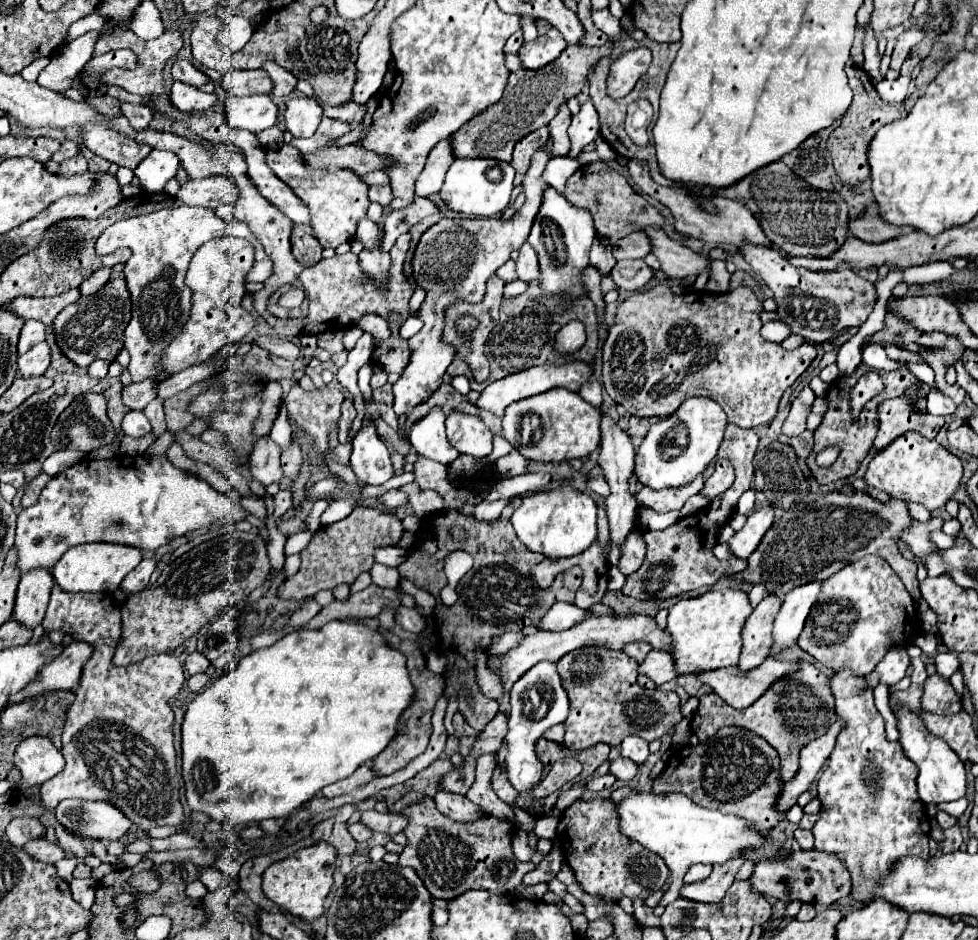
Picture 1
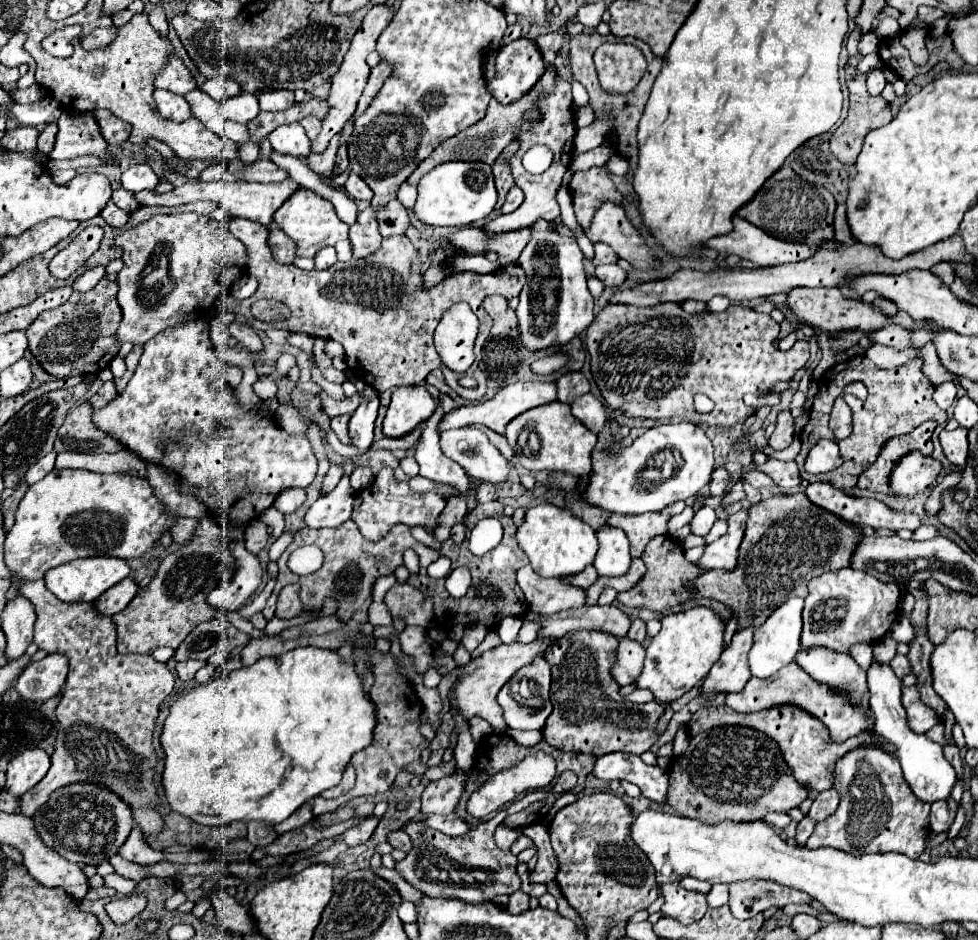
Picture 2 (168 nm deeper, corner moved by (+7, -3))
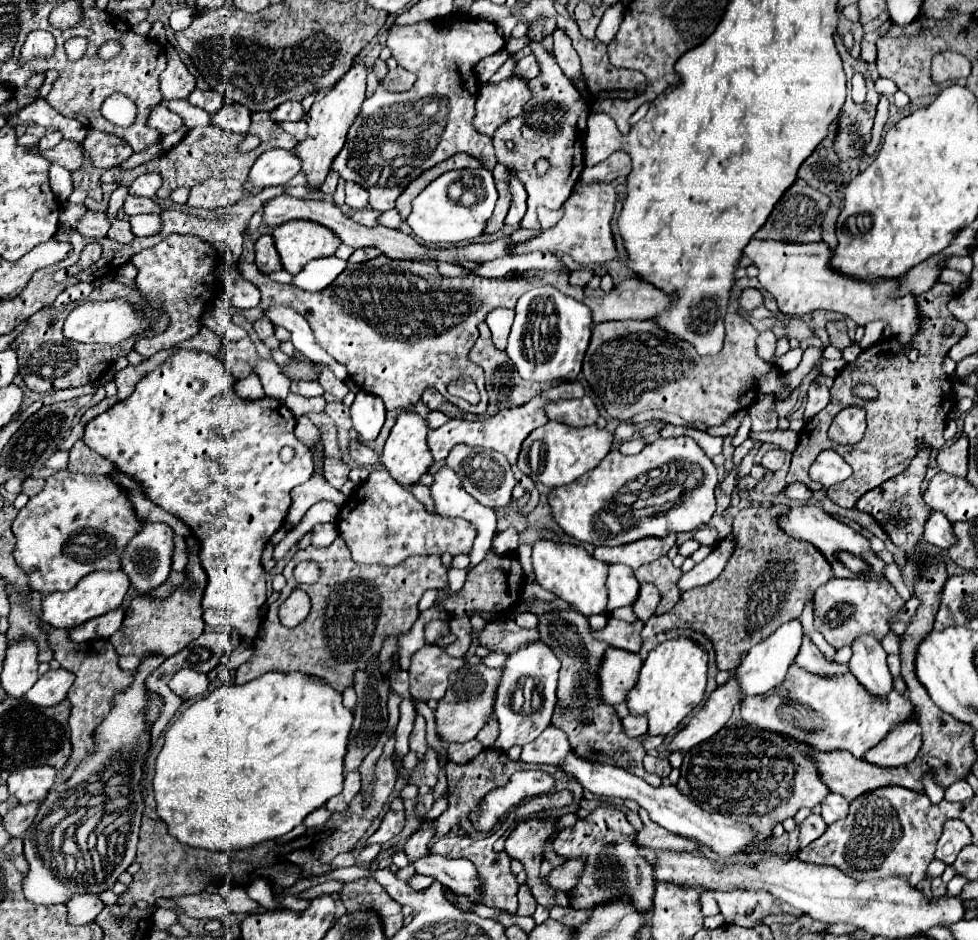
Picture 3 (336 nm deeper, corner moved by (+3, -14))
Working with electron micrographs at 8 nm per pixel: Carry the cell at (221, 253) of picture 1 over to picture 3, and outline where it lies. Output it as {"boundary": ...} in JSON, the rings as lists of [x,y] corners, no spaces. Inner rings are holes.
{"boundary":[[[177,351],[169,361],[165,361],[159,369],[155,369],[153,373],[149,373],[147,377],[143,377],[133,395],[127,397],[125,401],[119,401],[117,405],[113,405],[109,411],[101,413],[99,417],[95,417],[91,423],[87,423],[87,431],[83,435],[83,441],[93,449],[97,451],[101,457],[109,459],[117,471],[133,477],[137,483],[145,483],[147,485],[141,485],[143,487],[143,493],[155,503],[159,505],[161,509],[165,509],[167,513],[175,515],[177,519],[181,519],[193,533],[193,537],[199,541],[201,549],[199,549],[199,561],[201,561],[201,567],[205,569],[207,573],[207,587],[205,587],[205,595],[203,595],[203,607],[213,607],[217,609],[225,619],[227,623],[245,639],[245,641],[251,641],[259,629],[259,609],[263,607],[265,599],[267,599],[267,589],[265,589],[265,573],[263,573],[263,567],[261,567],[261,553],[265,549],[265,545],[269,543],[269,539],[273,537],[273,533],[285,523],[285,517],[287,517],[287,511],[289,511],[289,505],[291,505],[291,489],[309,481],[311,475],[313,475],[313,461],[311,461],[311,451],[295,437],[293,429],[295,429],[295,415],[289,411],[289,407],[279,401],[279,399],[269,399],[269,397],[263,397],[263,399],[257,399],[257,401],[249,401],[249,399],[241,399],[235,391],[233,391],[233,377],[225,371],[225,367],[221,365],[221,361],[215,357],[215,355],[209,355],[209,353],[199,353],[199,351]],[[289,445],[295,449],[295,455],[289,463],[283,463],[279,459],[279,451]],[[201,477],[205,477],[205,485],[189,485],[191,481],[199,481]]]}

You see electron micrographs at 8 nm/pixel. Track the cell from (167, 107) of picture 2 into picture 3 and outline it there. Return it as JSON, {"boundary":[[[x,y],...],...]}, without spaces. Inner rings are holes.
{"boundary":[[[163,103],[157,105],[157,107],[153,107],[147,123],[149,123],[149,127],[157,129],[161,135],[169,135],[169,133],[177,131],[183,125],[181,117],[179,115],[173,115],[173,111],[169,111]]]}

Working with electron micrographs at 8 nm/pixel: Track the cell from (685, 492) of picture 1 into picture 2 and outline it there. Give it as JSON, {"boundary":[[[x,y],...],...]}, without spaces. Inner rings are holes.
{"boundary":[[[677,502],[671,504],[669,508],[661,510],[661,512],[649,512],[649,514],[641,514],[641,516],[617,516],[613,514],[607,524],[617,526],[621,530],[625,530],[629,542],[631,542],[631,556],[641,556],[647,542],[657,536],[657,534],[665,534],[667,532],[667,520],[673,514],[683,512],[685,502]]]}

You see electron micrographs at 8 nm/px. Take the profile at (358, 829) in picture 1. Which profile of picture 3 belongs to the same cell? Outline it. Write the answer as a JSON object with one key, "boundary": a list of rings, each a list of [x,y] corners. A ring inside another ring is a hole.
{"boundary":[[[387,811],[383,821],[381,821],[379,831],[369,839],[369,845],[387,843],[389,839],[393,839],[393,837],[397,837],[401,833],[403,825],[405,825],[405,813],[403,811]]]}

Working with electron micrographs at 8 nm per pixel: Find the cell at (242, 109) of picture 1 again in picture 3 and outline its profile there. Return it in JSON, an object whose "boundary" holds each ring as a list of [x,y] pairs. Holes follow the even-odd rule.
{"boundary":[[[225,103],[215,115],[213,123],[229,133],[247,133],[251,123],[251,111],[241,103]]]}

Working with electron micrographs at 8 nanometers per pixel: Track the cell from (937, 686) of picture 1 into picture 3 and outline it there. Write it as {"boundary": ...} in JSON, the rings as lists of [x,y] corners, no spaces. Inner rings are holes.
{"boundary":[[[915,719],[899,723],[877,747],[867,751],[863,759],[877,767],[903,767],[917,757],[921,747],[921,727]]]}

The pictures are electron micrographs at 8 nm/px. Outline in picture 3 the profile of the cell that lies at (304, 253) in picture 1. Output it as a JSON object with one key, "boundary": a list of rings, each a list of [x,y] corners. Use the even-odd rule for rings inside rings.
{"boundary":[[[261,235],[255,241],[255,265],[263,273],[281,271],[281,261],[279,261],[279,255],[275,251],[271,235]]]}

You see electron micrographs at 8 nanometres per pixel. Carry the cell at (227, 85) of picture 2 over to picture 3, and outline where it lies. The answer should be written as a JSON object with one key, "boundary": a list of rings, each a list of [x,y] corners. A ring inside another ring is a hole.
{"boundary":[[[195,89],[189,95],[189,101],[191,101],[191,105],[197,105],[197,107],[205,109],[209,115],[217,113],[225,105],[225,99],[221,95],[217,95],[217,91],[213,91],[213,89],[207,89],[207,91]]]}

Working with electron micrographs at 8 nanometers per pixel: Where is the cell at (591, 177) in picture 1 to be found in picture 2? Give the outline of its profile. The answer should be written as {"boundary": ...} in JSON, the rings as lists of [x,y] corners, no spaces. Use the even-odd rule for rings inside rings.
{"boundary":[[[589,168],[585,172],[575,172],[569,184],[569,192],[573,198],[573,206],[575,206],[575,216],[577,222],[583,228],[589,228],[589,224],[593,222],[593,216],[597,212],[597,208],[601,208],[601,204],[605,202],[613,202],[613,204],[625,204],[623,194],[617,192],[615,184],[611,182],[611,178],[607,176],[605,168]]]}

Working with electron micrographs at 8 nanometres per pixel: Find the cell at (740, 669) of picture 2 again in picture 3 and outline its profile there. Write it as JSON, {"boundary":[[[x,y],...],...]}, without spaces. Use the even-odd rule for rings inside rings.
{"boundary":[[[731,675],[727,685],[717,687],[711,693],[711,697],[703,703],[703,707],[691,719],[685,721],[683,729],[667,745],[667,751],[669,753],[689,751],[697,743],[707,741],[719,729],[723,729],[733,713],[733,707],[739,703],[739,687],[737,685],[739,683],[737,683],[735,675]]]}

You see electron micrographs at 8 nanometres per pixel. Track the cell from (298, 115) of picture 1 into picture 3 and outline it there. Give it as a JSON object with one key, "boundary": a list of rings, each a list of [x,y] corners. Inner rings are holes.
{"boundary":[[[271,149],[265,151],[249,171],[247,181],[253,189],[263,191],[265,187],[277,187],[289,183],[301,171],[301,161],[293,151]]]}

